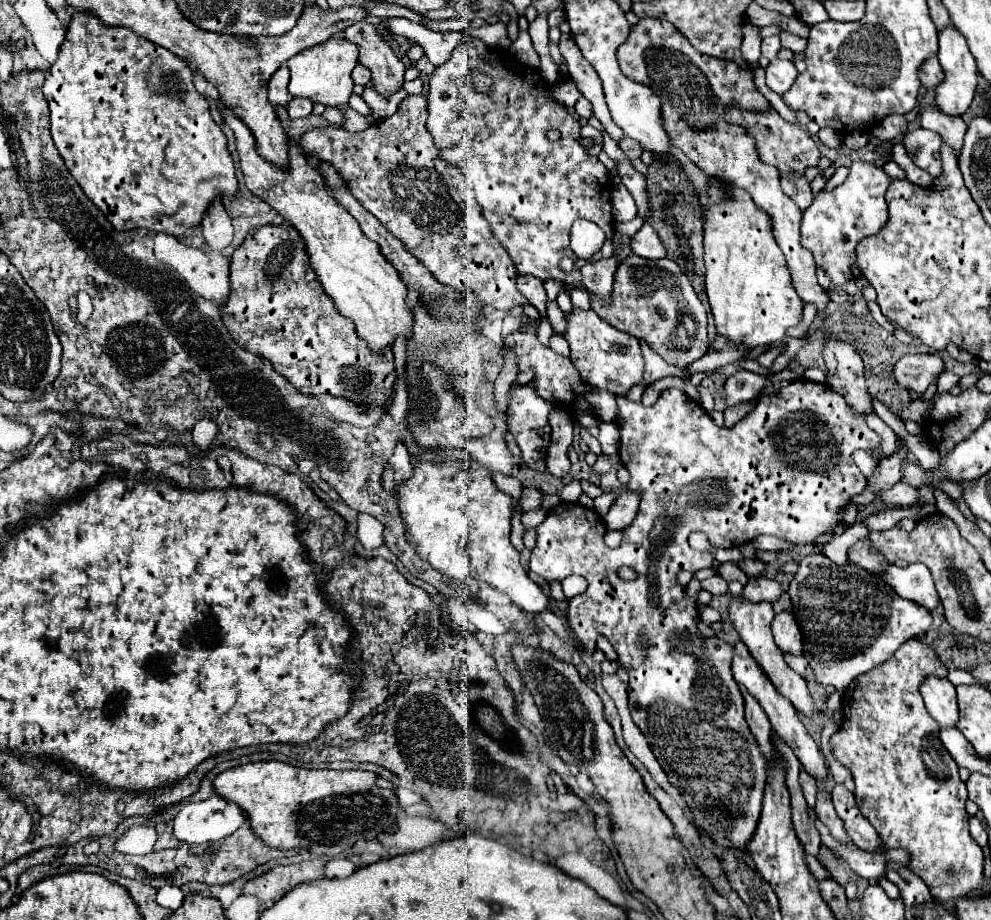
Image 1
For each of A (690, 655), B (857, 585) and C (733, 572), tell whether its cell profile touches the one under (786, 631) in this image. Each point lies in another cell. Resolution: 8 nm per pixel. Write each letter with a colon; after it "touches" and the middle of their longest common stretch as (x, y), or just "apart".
A: apart
B: touches (800, 631)
C: apart

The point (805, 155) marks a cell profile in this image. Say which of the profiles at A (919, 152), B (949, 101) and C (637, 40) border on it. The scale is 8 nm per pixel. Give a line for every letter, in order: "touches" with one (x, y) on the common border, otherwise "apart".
A: apart
B: apart
C: touches (748, 133)

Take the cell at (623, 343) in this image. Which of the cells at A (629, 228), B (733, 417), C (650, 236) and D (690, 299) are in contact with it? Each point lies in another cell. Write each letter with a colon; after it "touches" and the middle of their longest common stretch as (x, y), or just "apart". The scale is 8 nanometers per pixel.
A: apart
B: apart
C: apart
D: touches (613, 325)

